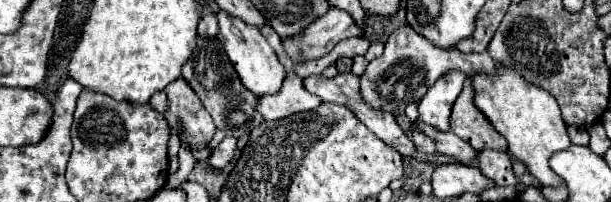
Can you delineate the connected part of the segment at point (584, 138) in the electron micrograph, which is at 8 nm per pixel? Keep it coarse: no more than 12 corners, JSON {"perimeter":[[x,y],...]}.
{"perimeter":[[568,126],[572,144],[588,146],[590,136],[584,128]]}

